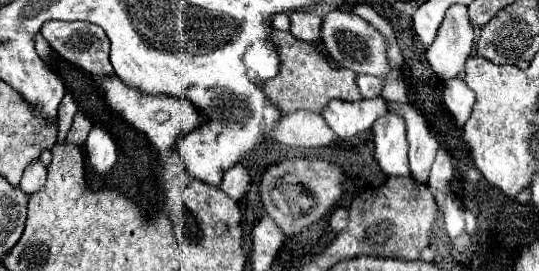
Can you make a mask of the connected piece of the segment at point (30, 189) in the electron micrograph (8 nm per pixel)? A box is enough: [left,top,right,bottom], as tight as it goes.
[20,159,46,195]

